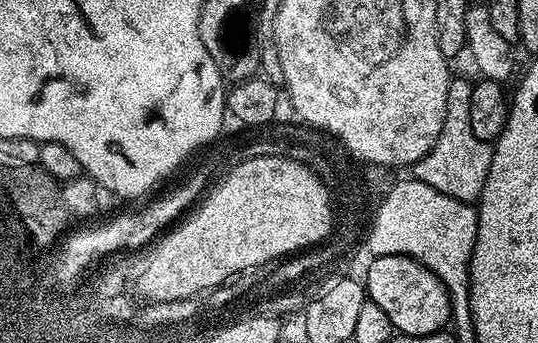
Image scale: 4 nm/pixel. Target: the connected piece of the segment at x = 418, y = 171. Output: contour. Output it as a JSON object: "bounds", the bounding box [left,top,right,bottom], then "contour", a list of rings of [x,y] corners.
{"bounds":[412,76,493,202],"contour":[[[453,76],[445,102],[445,121],[437,140],[424,158],[412,165],[413,178],[457,200],[475,202],[482,194],[488,169],[491,168],[493,146],[482,142],[472,130],[468,102],[471,101],[473,82]]]}

